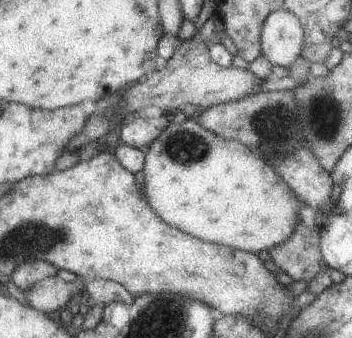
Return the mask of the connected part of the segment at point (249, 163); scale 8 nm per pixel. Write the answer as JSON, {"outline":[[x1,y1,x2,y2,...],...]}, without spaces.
{"outline":[[190,118,181,123,169,123,147,148,140,169,143,173,142,189,148,205,164,223,202,241,236,247,252,254,268,251,292,235,298,213,304,205,276,171,264,163,258,151,222,139]]}

